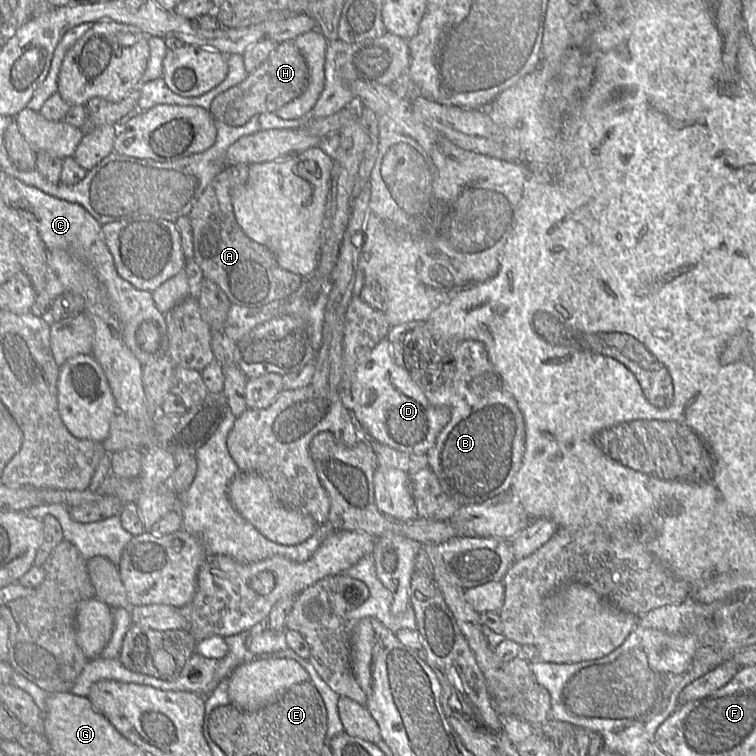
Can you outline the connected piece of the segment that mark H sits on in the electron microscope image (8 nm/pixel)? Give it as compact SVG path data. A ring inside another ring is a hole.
M293 41L277 44L270 56L240 84L229 88L214 98L210 113L215 120L239 127L253 116L276 112L285 104L299 97L308 84L308 68Z

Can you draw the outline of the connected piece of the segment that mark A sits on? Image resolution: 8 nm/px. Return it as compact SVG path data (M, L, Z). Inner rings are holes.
M249 165L227 166L209 183L192 207L188 218L193 233L193 259L201 268L203 277L216 283L231 304L259 308L276 300L288 298L299 289L304 278L282 269L274 254L266 246L250 239L239 226L233 211L231 192L245 184L248 175Z

